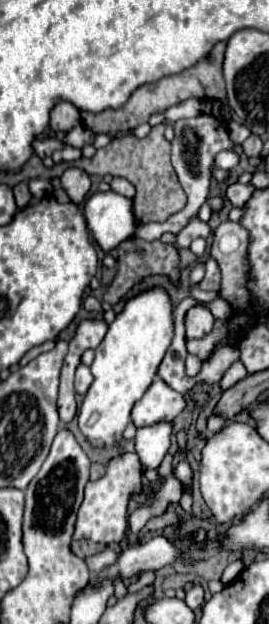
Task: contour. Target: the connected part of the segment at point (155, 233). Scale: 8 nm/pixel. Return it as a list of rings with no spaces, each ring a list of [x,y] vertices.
[[[200,114],[194,118],[184,118],[184,120],[176,120],[174,122],[174,140],[172,140],[172,166],[178,174],[178,180],[188,196],[188,204],[184,206],[184,210],[180,210],[178,214],[170,216],[166,222],[148,222],[148,224],[140,224],[136,228],[136,238],[142,240],[158,240],[164,232],[172,232],[178,234],[192,216],[198,214],[200,206],[206,202],[208,198],[208,188],[210,188],[210,178],[212,178],[212,168],[214,168],[214,156],[220,150],[234,150],[240,152],[240,146],[234,144],[226,132],[226,128],[210,114]]]

